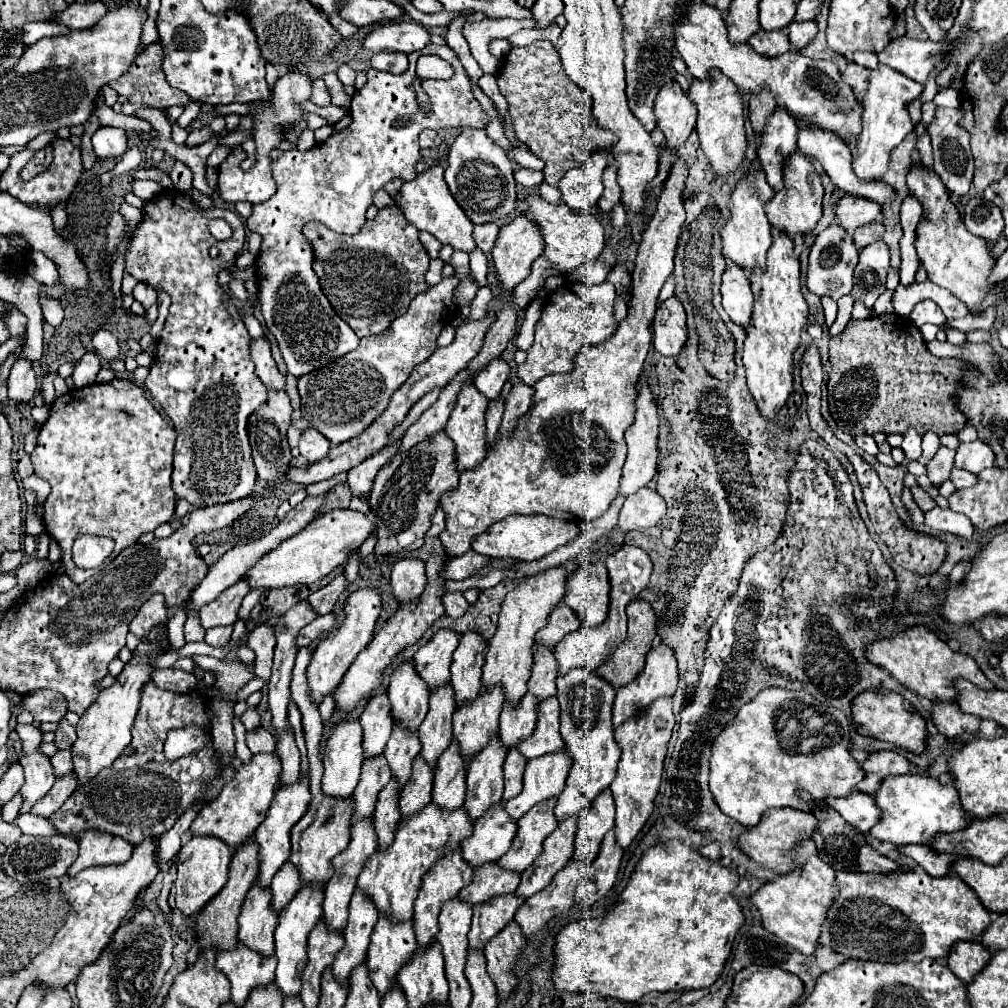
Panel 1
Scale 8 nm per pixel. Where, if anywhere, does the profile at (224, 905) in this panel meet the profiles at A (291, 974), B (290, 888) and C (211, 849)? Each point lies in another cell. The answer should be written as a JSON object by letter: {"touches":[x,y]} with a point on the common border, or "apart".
{"A":"apart","B":"apart","C":{"touches":[221,888]}}

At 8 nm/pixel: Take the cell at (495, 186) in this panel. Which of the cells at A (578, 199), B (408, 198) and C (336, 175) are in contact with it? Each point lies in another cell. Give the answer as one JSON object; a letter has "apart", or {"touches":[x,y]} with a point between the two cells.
{"A":"apart","B":{"touches":[455,199]},"C":{"touches":[473,127]}}

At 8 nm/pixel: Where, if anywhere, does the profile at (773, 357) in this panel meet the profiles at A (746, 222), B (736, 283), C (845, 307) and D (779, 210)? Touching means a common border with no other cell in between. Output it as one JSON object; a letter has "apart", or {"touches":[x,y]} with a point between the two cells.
{"A":{"touches":[766,255]},"B":{"touches":[753,298]},"C":"apart","D":{"touches":[785,233]}}

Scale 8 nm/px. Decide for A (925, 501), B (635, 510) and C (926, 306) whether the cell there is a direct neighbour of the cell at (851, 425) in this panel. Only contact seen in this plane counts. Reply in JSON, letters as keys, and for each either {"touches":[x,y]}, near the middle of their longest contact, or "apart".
{"A":"apart","B":"apart","C":{"touches":[912,322]}}

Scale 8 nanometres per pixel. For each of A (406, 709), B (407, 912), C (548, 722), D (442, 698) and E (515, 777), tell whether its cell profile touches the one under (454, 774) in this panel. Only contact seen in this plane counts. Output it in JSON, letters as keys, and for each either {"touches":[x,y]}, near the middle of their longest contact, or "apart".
{"A":"apart","B":{"touches":[445,808]},"C":"apart","D":{"touches":[442,753]},"E":"apart"}

